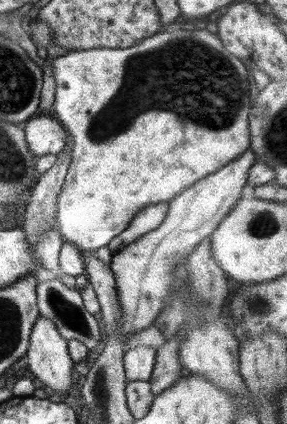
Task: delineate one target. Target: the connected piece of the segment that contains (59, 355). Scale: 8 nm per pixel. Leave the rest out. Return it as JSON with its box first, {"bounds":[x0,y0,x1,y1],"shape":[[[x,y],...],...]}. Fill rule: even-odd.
{"bounds":[24,315,74,402],"shape":[[[42,315],[32,327],[24,359],[34,377],[56,391],[55,400],[63,402],[68,397],[74,363],[68,354],[67,341],[60,335],[56,325]]]}

